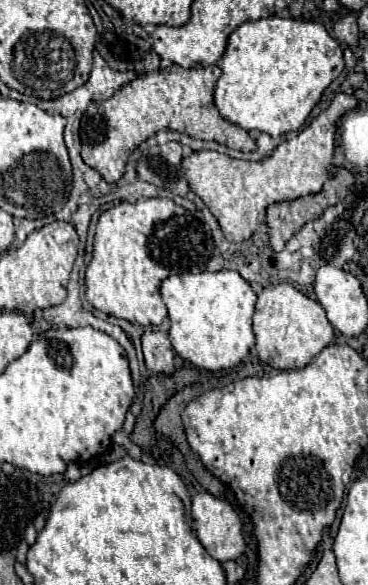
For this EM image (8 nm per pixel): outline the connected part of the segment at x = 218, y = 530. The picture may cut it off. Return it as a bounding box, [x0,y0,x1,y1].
[191,491,247,563]

